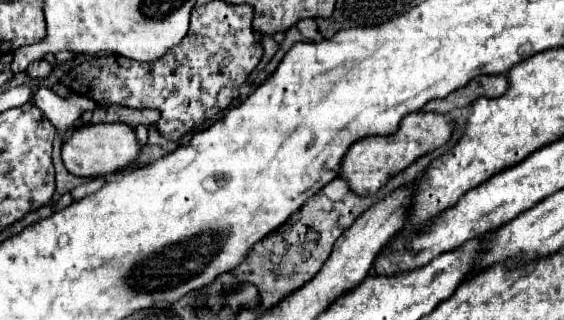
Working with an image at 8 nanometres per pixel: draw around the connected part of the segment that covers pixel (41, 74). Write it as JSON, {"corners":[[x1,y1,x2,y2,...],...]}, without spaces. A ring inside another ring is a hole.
{"corners":[[44,60,32,62,32,66,26,68,26,74,28,74,30,78,34,78,34,80,44,80,50,72,52,72,52,68,50,68,50,64,44,62]]}

